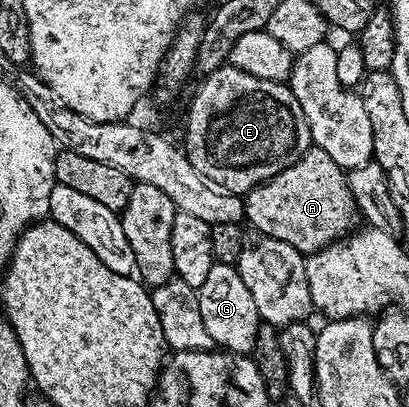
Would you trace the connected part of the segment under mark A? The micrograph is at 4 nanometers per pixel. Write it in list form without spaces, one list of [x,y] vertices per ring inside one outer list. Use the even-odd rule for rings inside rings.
[[[310,146],[305,151],[303,158],[287,170],[275,174],[267,182],[255,186],[250,192],[244,193],[245,220],[253,223],[261,231],[262,237],[279,242],[287,242],[295,246],[303,254],[317,252],[321,248],[326,248],[328,244],[336,244],[338,240],[350,235],[354,231],[353,223],[359,220],[359,211],[355,198],[348,188],[348,178],[346,169],[340,168],[335,161],[327,154],[327,150]]]

